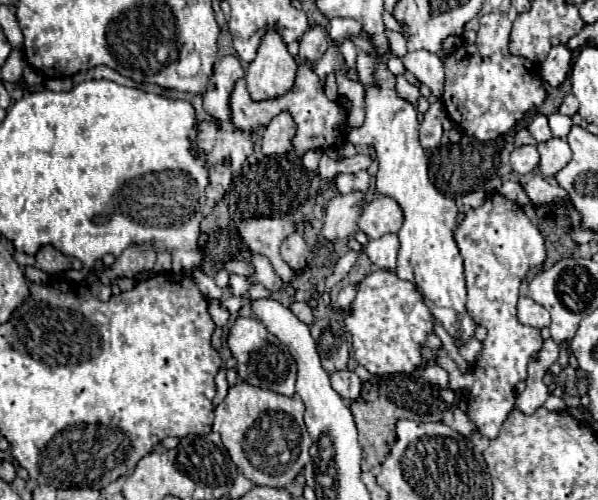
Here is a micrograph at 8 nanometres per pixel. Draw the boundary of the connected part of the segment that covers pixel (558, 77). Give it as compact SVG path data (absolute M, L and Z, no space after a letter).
M565 44L553 46L549 52L547 60L541 66L541 76L551 84L551 86L561 86L571 70L571 50Z

